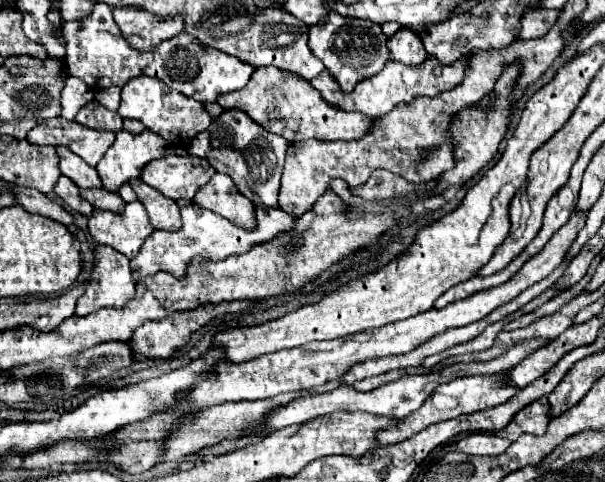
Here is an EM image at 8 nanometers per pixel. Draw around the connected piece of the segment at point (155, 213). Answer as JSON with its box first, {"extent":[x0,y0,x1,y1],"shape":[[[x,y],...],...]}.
{"extent":[130,179,182,231],"shape":[[[132,179],[130,187],[134,189],[136,197],[146,207],[150,223],[154,225],[154,229],[164,229],[164,231],[180,229],[180,225],[182,225],[180,209],[172,199],[168,199],[162,193],[158,193],[156,189],[148,187],[142,179]]]}

